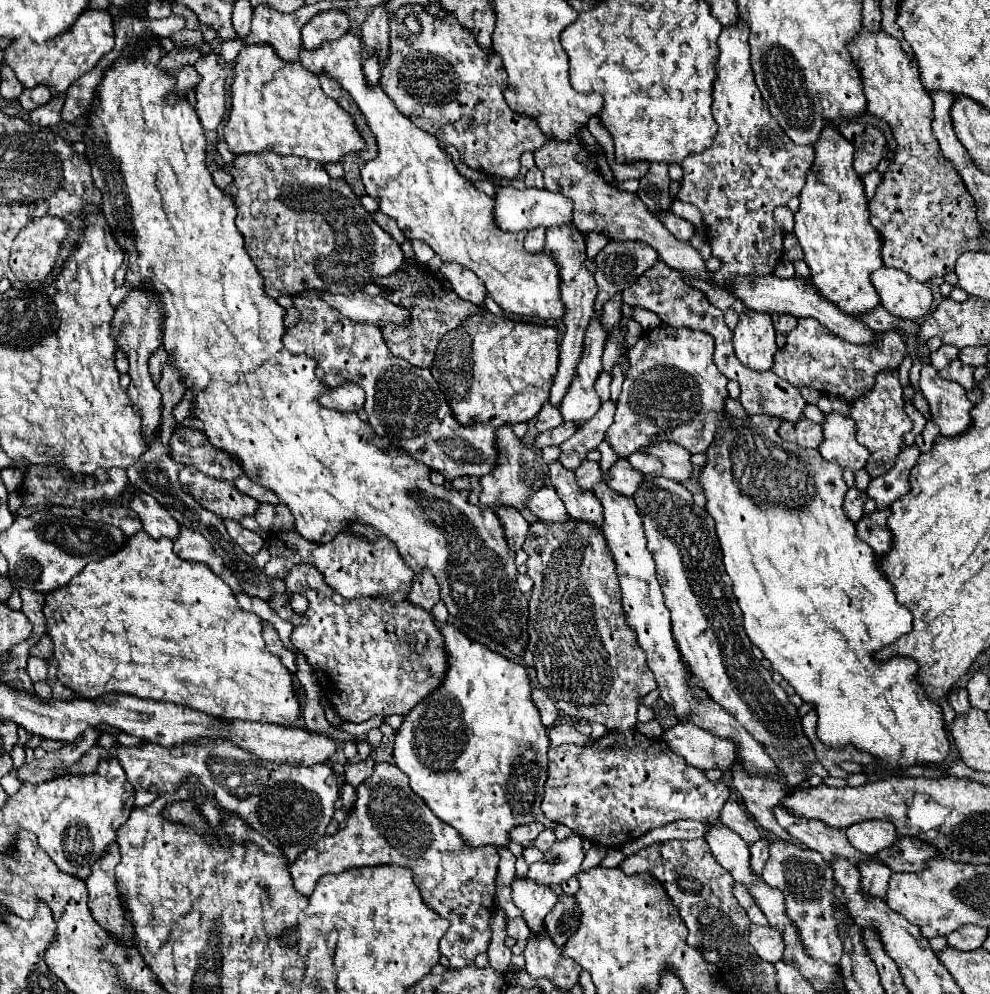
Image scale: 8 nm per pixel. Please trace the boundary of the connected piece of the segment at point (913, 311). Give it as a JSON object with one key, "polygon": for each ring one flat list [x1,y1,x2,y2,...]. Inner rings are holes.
{"polygon":[[880,267,872,273,872,283,882,307,886,307,892,315,920,319,932,307,932,289,902,271]]}

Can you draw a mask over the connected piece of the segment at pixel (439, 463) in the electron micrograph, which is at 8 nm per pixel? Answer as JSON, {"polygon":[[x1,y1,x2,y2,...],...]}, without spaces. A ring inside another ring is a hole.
{"polygon":[[316,290,294,297,294,307,302,313,302,319,286,331,286,349,294,355,316,359,322,371,320,379,328,387,338,387,346,381,358,383,366,391,364,411,378,437,388,437,396,447,410,451,414,459,442,473,446,481,466,475,484,477,498,465,496,429,490,425,458,425,430,369,414,367,390,355,378,325,348,319,340,311,334,311,334,307,322,303]]}

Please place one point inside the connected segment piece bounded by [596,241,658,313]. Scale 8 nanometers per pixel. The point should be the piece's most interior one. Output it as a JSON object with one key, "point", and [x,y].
{"point":[618,264]}

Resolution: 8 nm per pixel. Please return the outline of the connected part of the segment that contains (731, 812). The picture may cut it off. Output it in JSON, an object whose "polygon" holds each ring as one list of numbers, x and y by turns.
{"polygon":[[730,789,730,797,720,813,720,821,726,823,732,831,736,831,746,843,754,843,760,839,760,831,756,829,754,821,738,807,738,797,734,789]]}

